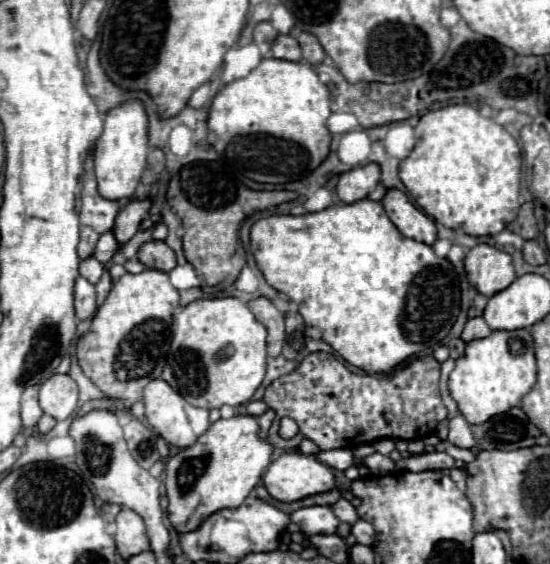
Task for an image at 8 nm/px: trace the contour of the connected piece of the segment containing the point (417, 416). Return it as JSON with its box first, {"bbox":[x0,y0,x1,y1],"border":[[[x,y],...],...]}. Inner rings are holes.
{"bbox":[263,352,447,450],"border":[[[315,352],[309,354],[291,374],[277,378],[271,382],[265,390],[263,402],[275,410],[275,420],[269,428],[269,442],[275,448],[283,450],[295,450],[299,446],[299,440],[309,438],[319,446],[319,450],[333,450],[333,448],[355,448],[367,442],[375,442],[381,438],[393,438],[393,440],[421,440],[435,432],[437,424],[447,418],[447,408],[439,394],[439,362],[433,356],[415,358],[413,362],[405,364],[403,368],[397,368],[391,374],[353,374],[349,368],[345,368],[333,354],[327,352]],[[283,416],[289,416],[297,422],[299,432],[291,440],[279,438],[279,420]]]}

